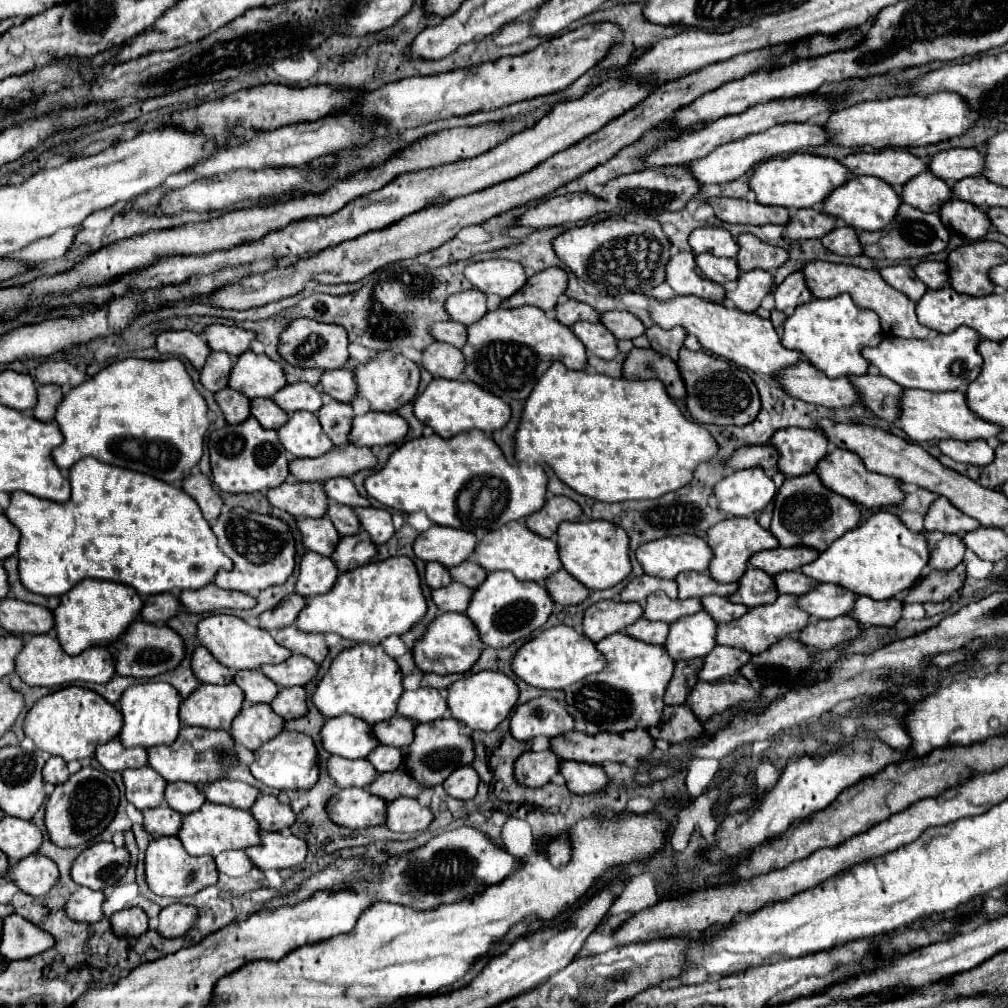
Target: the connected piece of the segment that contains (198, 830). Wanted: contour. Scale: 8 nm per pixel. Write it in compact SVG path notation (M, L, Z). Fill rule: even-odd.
M207 802L197 812L183 816L183 824L179 828L177 838L191 856L207 854L215 858L225 850L243 850L255 846L259 842L259 826L255 824L255 818L247 810L237 810L231 806Z

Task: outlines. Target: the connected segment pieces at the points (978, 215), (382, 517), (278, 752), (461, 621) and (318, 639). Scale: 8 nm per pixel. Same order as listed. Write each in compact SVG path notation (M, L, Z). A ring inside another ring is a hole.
M947 200L939 210L941 222L955 230L957 234L965 236L967 240L979 240L987 234L991 222L987 220L987 214L973 204L967 204L963 200Z
M353 508L361 528L371 536L375 546L381 546L389 540L391 534L395 534L393 522L391 522L391 514L387 510L381 508Z
M283 730L273 740L263 744L259 750L255 750L255 762L251 764L251 774L263 782L265 786L279 788L279 790L291 790L291 788L311 788L315 780L319 780L319 766L317 766L317 750L309 736Z
M441 614L437 616L425 630L425 634L415 642L413 646L413 660L415 666L421 672L433 672L433 674L463 674L469 672L471 666L477 662L481 654L481 640L475 632L475 626L471 626L471 620L467 620L465 614Z
M287 626L275 632L275 642L281 644L283 648L291 650L293 654L307 656L315 660L315 664L321 664L323 658L327 656L327 646L321 634L307 634L299 632L295 626Z

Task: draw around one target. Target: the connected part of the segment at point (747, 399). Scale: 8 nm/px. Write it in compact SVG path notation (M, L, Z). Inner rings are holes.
M687 348L679 352L677 366L687 388L685 406L693 416L693 420L697 420L699 424L745 426L745 424L751 424L759 414L759 408L761 408L759 392L753 380L747 376L747 372L741 370L739 366L725 362L721 358L715 358L705 350L693 352Z

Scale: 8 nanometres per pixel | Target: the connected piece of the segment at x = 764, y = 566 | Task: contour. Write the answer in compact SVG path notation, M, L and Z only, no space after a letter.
M797 546L797 548L773 548L773 550L763 550L759 554L753 554L749 558L749 564L753 568L759 568L771 576L785 572L785 570L797 570L803 564L809 564L819 556L817 550L811 550L807 546Z

